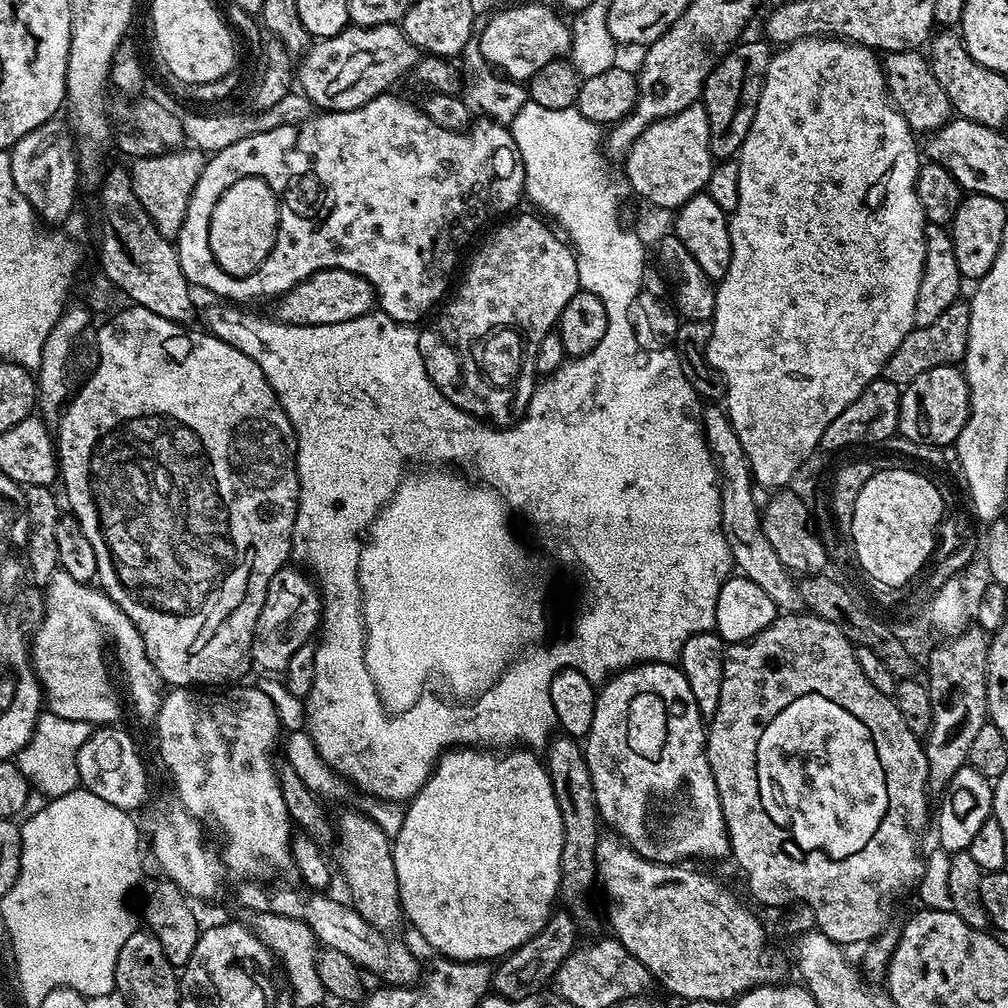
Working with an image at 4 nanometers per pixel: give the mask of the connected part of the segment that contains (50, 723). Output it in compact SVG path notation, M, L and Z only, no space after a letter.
M45 711L36 721L30 742L22 749L14 763L26 774L29 785L36 788L44 798L55 798L62 794L70 794L80 784L78 774L78 752L91 738L92 726L74 719L58 718L52 712Z

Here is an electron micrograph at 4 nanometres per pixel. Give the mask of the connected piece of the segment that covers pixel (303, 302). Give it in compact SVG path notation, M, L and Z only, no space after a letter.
M323 268L310 278L298 282L275 301L275 319L294 326L330 326L334 322L350 322L362 318L377 307L376 291L358 274L341 268Z

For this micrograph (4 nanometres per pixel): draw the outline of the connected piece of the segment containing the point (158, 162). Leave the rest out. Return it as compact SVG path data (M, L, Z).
M181 146L176 151L164 152L161 156L142 156L131 161L132 189L134 194L138 194L138 202L142 202L142 210L150 214L150 222L158 226L158 234L175 238L182 230L194 186L198 178L202 178L205 163L205 153L193 146Z

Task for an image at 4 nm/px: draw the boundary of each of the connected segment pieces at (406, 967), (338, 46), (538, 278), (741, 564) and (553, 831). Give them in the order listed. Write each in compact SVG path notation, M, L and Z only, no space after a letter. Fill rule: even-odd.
M244 882L240 888L240 904L249 908L249 913L273 912L286 918L306 922L317 941L325 949L333 948L353 960L365 973L374 975L388 986L412 986L421 979L422 964L400 940L391 940L391 935L375 928L362 914L358 914L351 903L331 900L328 894L313 894L308 890L299 892L296 888L263 888L260 882ZM420 976L420 978L419 978ZM417 979L417 980L416 980Z
M383 24L373 28L349 26L337 36L317 39L298 64L298 88L317 109L325 112L354 110L375 96L385 95L395 80L406 77L421 60L420 49L409 42L403 27Z
M539 215L536 216L524 216L521 220L510 221L509 224L497 223L495 225L497 228L489 234L488 241L473 254L472 261L469 262L468 269L464 272L464 281L462 281L460 285L458 285L459 283L455 285L455 288L457 288L456 293L454 293L455 288L451 293L451 296L453 295L452 301L450 301L450 296L447 303L419 329L418 350L422 354L422 362L426 366L426 374L434 382L436 389L454 406L458 406L462 411L470 413L471 416L475 416L476 419L483 420L498 428L512 427L512 425L518 423L521 416L527 412L532 392L538 383L538 373L536 371L538 345L541 344L542 338L546 338L548 332L553 331L553 329L557 327L562 310L566 310L566 302L570 302L570 298L574 298L574 294L580 288L580 271L576 265L575 251L573 251L563 239L560 241L559 238L543 224L545 221L541 219Z
M720 406L705 407L700 414L700 425L704 427L704 441L708 443L712 459L716 462L720 486L720 521L724 537L730 546L733 565L738 569L739 575L754 582L781 613L803 613L805 606L797 581L782 562L782 558L774 554L774 546L770 546L766 539L760 521L761 511L751 505L750 492L754 487L752 471L748 469L748 459L742 450L742 442L738 442L738 434L734 434L734 426L727 411Z
M460 746L455 750L445 751L444 755L436 761L436 767L433 771L432 777L422 786L422 790L417 796L412 797L410 803L407 805L408 813L404 816L404 821L400 824L400 833L397 836L394 836L394 839L391 841L392 846L392 857L394 858L394 870L396 871L396 877L398 878L398 894L400 895L400 906L403 912L403 915L406 917L406 920L409 920L410 923L416 927L416 932L429 944L430 947L436 951L436 954L439 954L441 957L450 959L450 960L483 960L485 962L492 962L497 958L504 958L508 956L509 953L512 953L516 949L523 946L528 939L534 938L544 926L546 926L549 919L551 919L556 896L558 900L558 893L560 892L560 863L562 862L562 814L558 810L558 798L554 798L554 786L550 782L548 777L548 770L543 759L540 760L535 751L532 750L508 750L503 754L497 754L492 750L477 750L472 746Z

